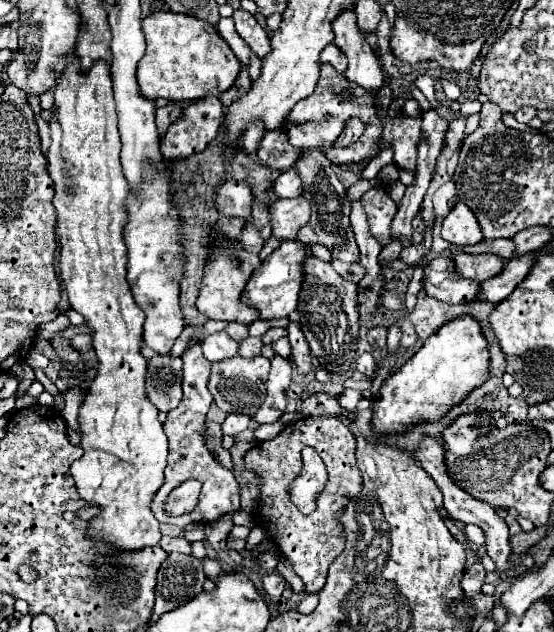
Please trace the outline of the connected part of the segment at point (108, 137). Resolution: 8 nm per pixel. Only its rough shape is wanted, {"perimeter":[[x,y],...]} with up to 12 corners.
{"perimeter":[[110,66],[52,88],[60,280],[98,358],[78,412],[88,536],[162,538],[168,440],[126,280]]}

